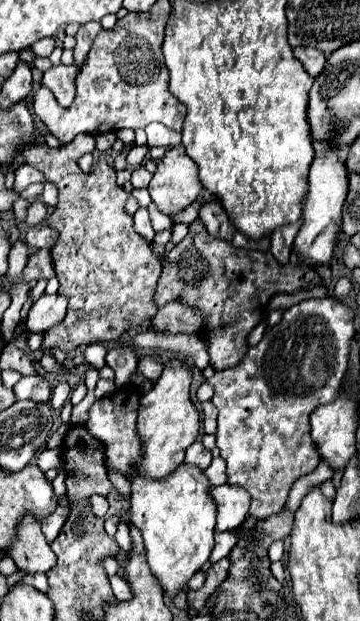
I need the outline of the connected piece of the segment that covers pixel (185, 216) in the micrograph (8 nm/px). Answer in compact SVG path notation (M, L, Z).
M195 201L187 209L181 211L180 213L172 216L174 223L185 223L187 225L191 224L198 216L198 211L202 203L200 201Z

